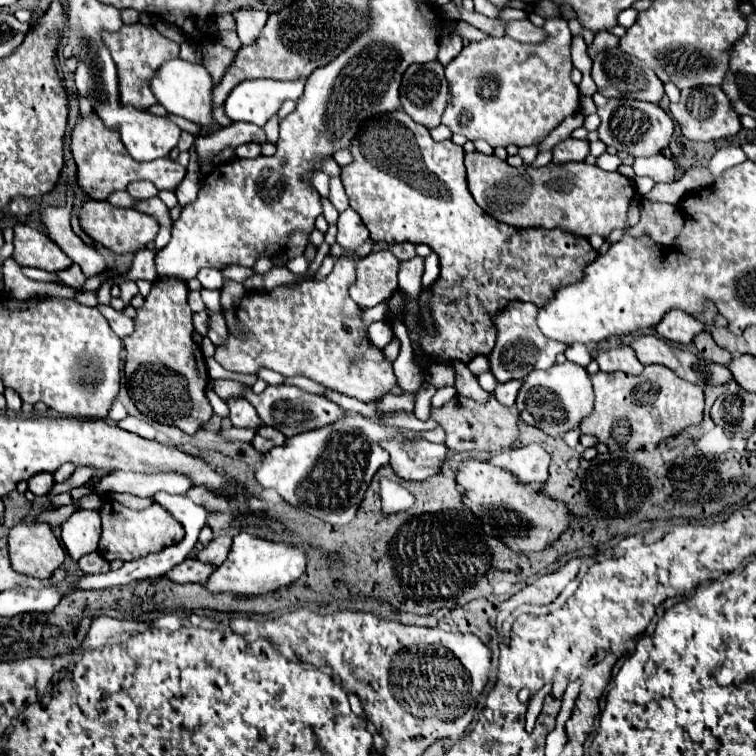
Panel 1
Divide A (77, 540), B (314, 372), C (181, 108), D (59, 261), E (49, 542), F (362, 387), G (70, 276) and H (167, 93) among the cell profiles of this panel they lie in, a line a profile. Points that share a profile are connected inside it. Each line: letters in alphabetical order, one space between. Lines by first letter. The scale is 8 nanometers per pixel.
A
B F
C H
D
E
G

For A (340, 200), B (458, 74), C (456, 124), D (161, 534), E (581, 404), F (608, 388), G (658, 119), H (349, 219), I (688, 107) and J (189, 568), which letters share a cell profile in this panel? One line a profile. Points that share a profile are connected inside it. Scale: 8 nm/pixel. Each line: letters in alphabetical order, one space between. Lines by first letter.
A
B C
D
E
F
G
H
I
J

